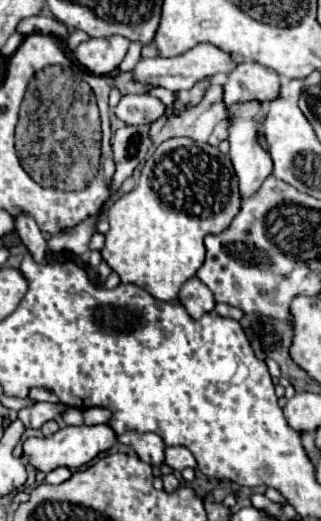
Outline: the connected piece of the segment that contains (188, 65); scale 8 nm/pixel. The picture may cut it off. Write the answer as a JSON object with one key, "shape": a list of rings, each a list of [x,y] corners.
{"shape":[[[197,45],[183,55],[169,57],[169,59],[163,59],[163,57],[143,59],[141,57],[133,69],[133,81],[141,85],[161,85],[165,89],[185,93],[187,89],[191,89],[191,85],[195,85],[195,81],[201,81],[203,77],[213,77],[217,73],[229,73],[235,67],[235,63],[229,63],[229,59],[231,57],[227,53],[223,53],[221,49],[215,49],[213,45]]]}

